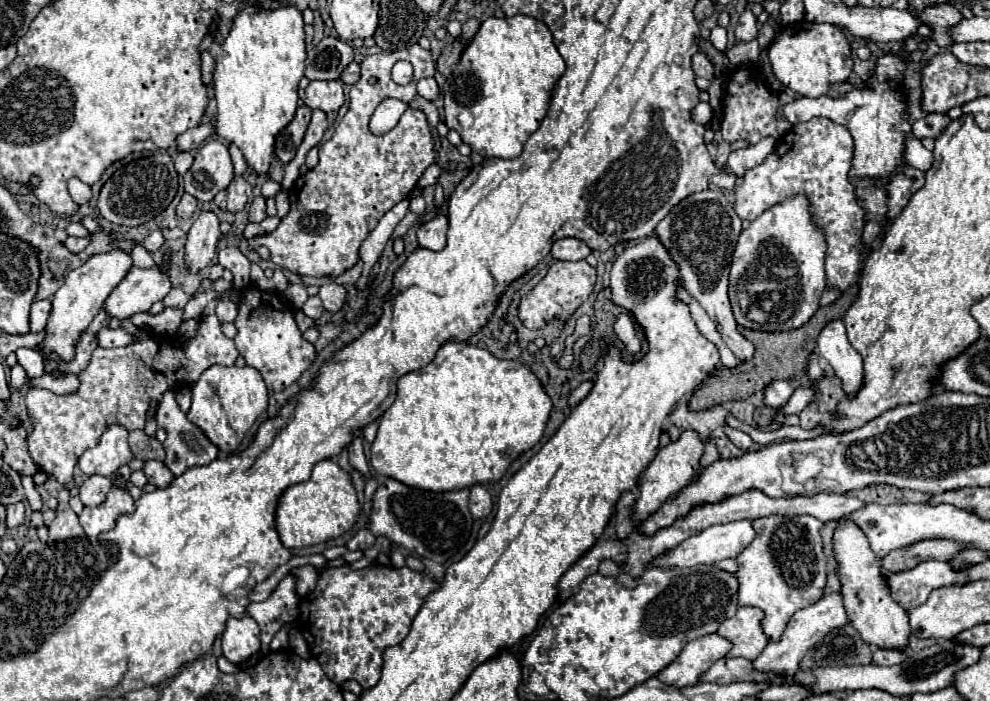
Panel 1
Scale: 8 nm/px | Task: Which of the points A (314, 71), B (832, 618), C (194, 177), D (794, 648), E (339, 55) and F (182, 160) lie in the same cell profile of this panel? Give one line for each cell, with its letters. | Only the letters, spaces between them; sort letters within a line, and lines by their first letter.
A E
B D
C
F

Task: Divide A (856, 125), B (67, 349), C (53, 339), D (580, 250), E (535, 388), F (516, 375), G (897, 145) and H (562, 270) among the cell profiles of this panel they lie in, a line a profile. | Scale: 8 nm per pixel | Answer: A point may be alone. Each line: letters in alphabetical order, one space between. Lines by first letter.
A G
B C
D
E F
H

